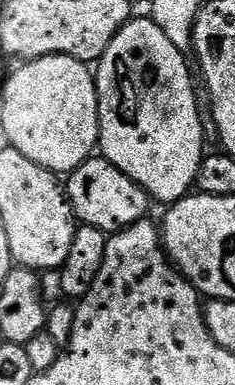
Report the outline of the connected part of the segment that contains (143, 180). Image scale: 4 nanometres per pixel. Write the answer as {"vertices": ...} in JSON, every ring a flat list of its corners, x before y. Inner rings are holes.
{"vertices":[[150,16,131,17,110,43,96,66,98,83,98,146,101,157,147,191,155,203,173,204,195,189,207,149,193,94,191,63,187,55,164,36]]}

